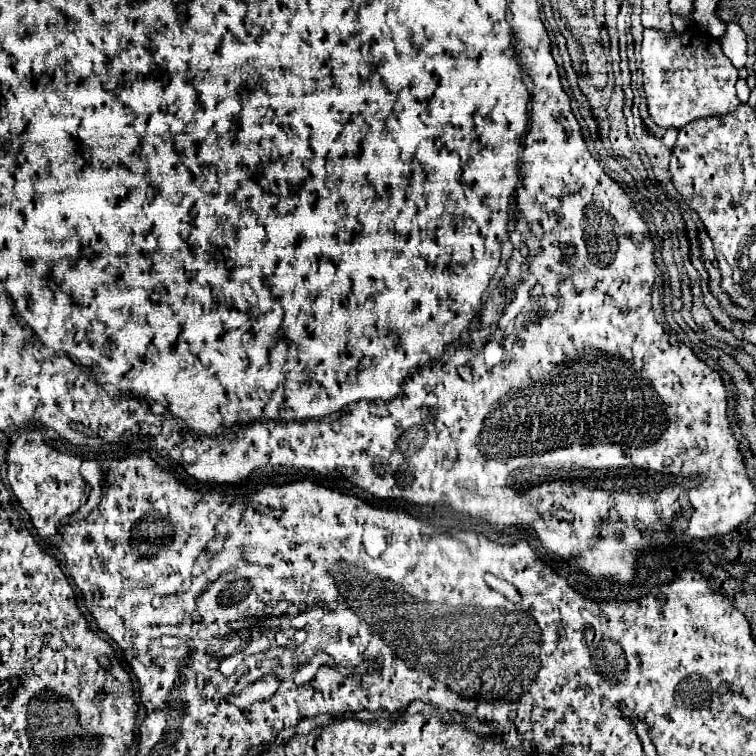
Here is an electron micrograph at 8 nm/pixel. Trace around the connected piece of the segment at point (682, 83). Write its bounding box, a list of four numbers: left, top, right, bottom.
[641,27,739,129]

